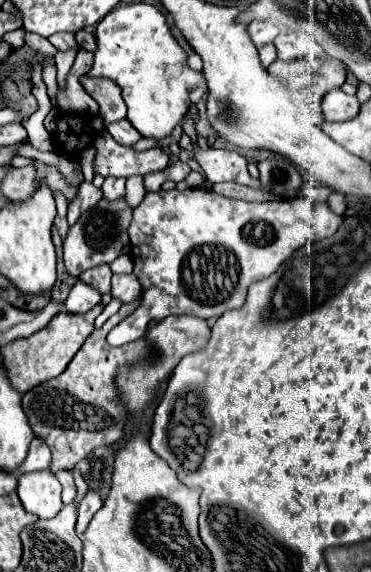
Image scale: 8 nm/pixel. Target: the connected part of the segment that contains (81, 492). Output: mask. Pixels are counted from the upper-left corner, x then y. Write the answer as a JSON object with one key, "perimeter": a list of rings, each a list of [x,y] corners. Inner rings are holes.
{"perimeter":[[[74,468],[72,470],[72,473],[74,476],[75,484],[77,486],[77,496],[75,496],[75,504],[79,504],[79,502],[83,500],[83,496],[87,494],[87,490],[89,490],[89,486],[87,486],[87,484],[85,484],[85,480],[81,478],[81,474],[79,474],[78,469]]]}

